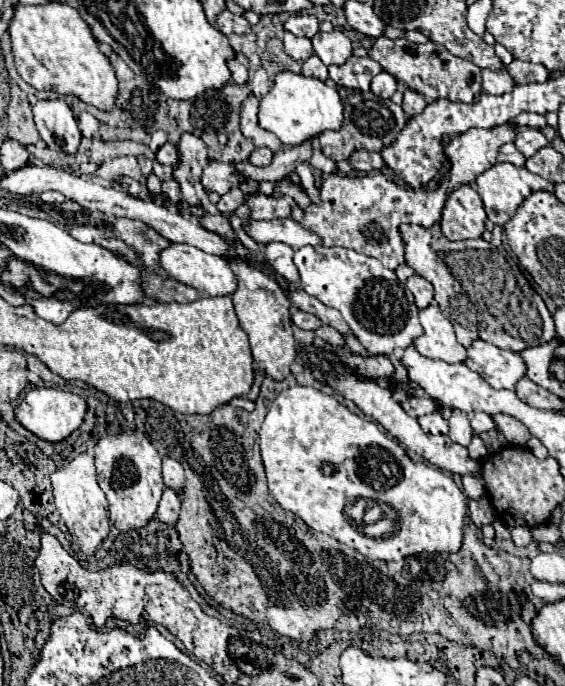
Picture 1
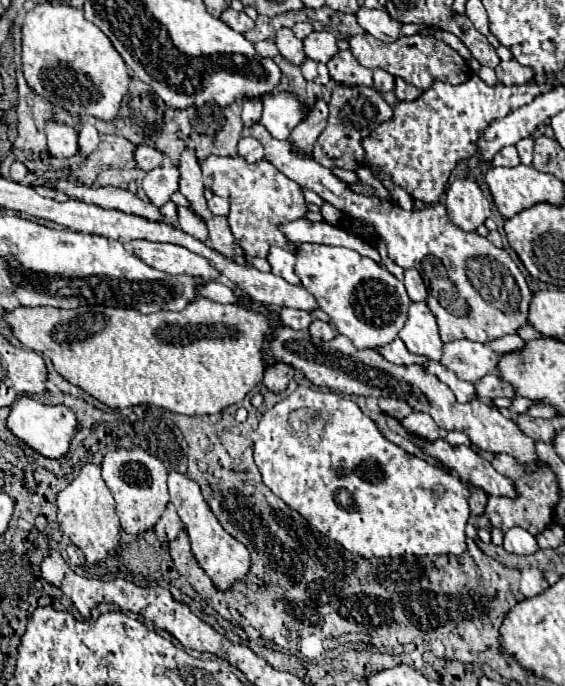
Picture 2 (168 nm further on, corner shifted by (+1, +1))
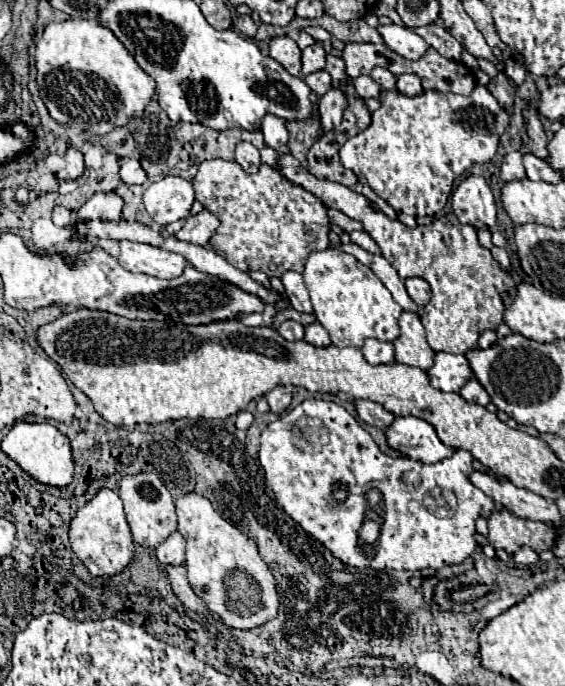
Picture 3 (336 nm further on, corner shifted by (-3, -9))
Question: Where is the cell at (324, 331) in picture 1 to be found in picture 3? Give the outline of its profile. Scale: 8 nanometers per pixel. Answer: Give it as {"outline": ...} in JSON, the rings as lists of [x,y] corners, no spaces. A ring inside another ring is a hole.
{"outline":[[[313,322],[313,324],[305,326],[305,338],[303,340],[307,344],[313,344],[313,346],[329,346],[331,344],[327,330],[319,322]]]}

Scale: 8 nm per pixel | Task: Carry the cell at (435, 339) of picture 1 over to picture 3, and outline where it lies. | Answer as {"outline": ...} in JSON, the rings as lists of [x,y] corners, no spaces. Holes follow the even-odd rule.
{"outline":[[[403,312],[399,318],[399,328],[401,328],[401,334],[393,342],[395,362],[429,370],[433,366],[435,352],[429,348],[425,340],[425,330],[419,316],[413,312]]]}

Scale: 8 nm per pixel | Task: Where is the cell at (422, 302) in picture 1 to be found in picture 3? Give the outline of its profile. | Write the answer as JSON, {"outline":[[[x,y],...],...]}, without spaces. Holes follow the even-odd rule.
{"outline":[[[407,278],[407,280],[405,280],[405,286],[407,286],[409,296],[411,296],[421,308],[429,302],[429,298],[431,298],[431,288],[429,288],[429,284],[427,284],[423,278]]]}

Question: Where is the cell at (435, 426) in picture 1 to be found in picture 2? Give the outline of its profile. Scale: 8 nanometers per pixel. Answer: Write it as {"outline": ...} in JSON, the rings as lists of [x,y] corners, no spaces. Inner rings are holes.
{"outline":[[[425,412],[409,414],[407,418],[401,420],[401,426],[405,430],[421,436],[421,438],[427,438],[427,440],[435,440],[435,438],[445,438],[447,436],[447,432],[443,428],[439,428],[435,424],[435,420],[429,414],[425,414]]]}

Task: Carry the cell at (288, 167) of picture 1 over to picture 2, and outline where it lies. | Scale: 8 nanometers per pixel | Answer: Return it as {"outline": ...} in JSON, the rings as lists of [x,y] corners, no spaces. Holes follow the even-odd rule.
{"outline":[[[319,98],[307,118],[291,132],[291,142],[295,152],[303,152],[303,156],[311,156],[311,148],[319,138],[321,130],[327,124],[327,104]]]}

